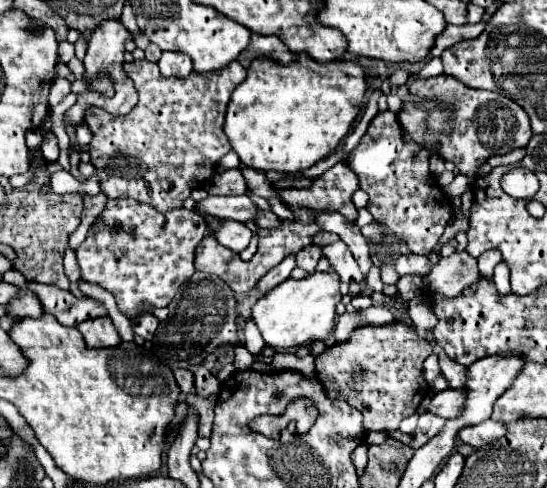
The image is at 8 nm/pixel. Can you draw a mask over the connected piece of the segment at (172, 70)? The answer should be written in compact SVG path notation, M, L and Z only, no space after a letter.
M164 52L158 66L164 76L186 76L192 72L190 56L182 52Z

